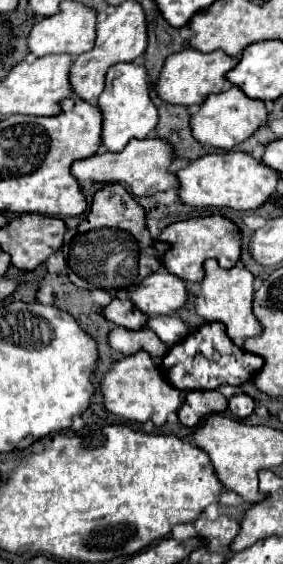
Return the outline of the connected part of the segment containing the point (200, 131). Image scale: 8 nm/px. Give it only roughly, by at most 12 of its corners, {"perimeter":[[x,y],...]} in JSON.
{"perimeter":[[239,88],[209,94],[191,116],[203,146],[231,150],[267,120]]}

